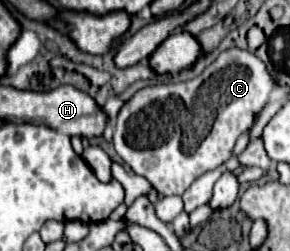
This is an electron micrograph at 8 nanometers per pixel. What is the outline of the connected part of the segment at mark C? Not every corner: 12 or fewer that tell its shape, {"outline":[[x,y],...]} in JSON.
{"outline":[[228,49],[136,91],[112,143],[158,193],[232,157],[274,85]]}

